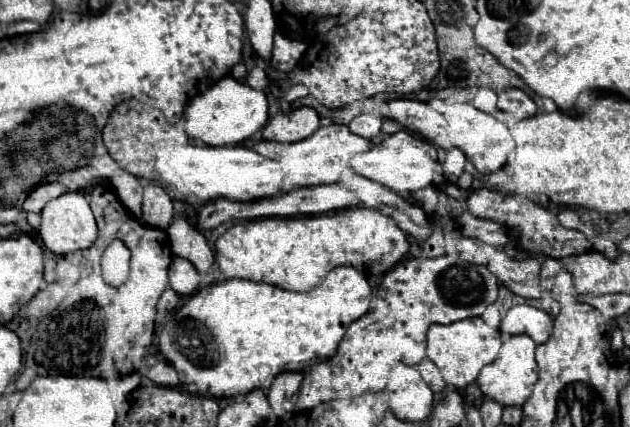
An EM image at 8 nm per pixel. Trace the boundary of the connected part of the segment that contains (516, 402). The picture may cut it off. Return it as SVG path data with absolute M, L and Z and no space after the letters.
M500 326L496 330L500 332L500 340L502 340L500 356L494 364L486 366L478 374L478 380L474 383L482 388L482 392L490 400L496 400L496 402L506 404L506 406L522 406L530 398L532 386L536 382L536 362L534 362L536 344L532 342L532 338L528 338L528 334L510 334L510 332L502 330Z

